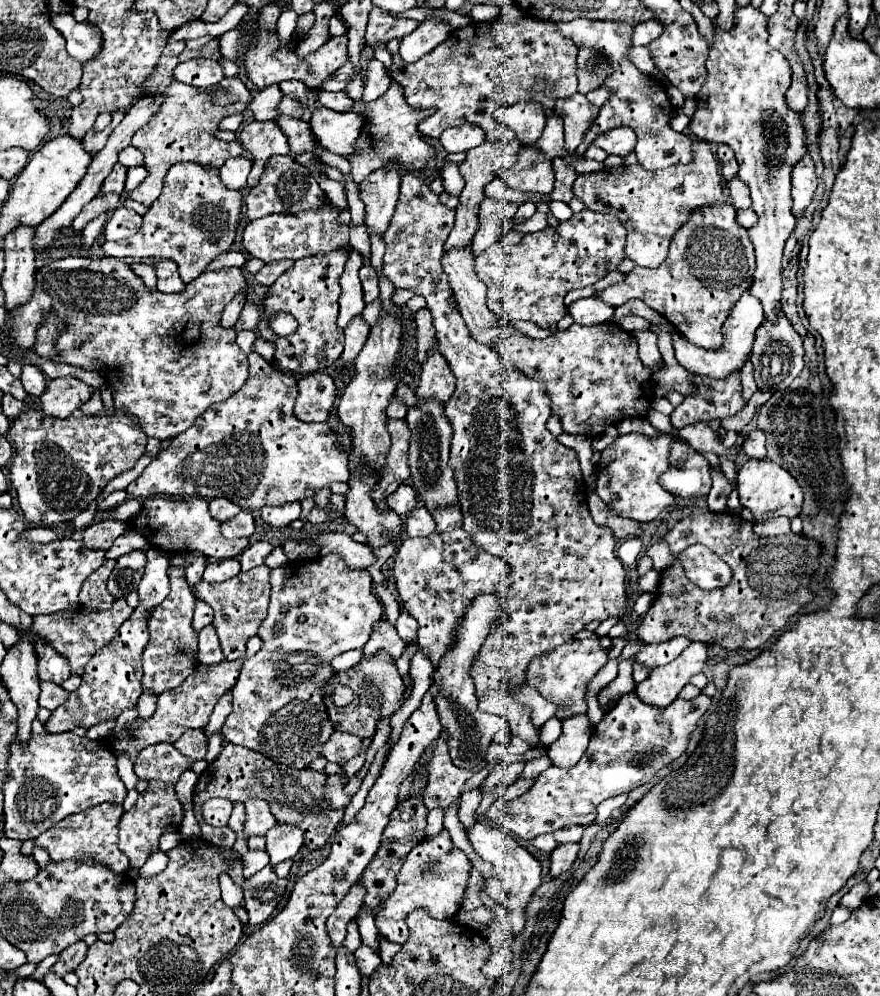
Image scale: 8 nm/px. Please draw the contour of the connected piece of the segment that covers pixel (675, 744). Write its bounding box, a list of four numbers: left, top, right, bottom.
[489,693,711,841]

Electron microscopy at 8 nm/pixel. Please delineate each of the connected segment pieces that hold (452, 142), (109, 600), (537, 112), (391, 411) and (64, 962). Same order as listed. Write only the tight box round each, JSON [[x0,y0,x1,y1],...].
[[439,123,485,153],[79,559,115,609],[497,103,545,143],[387,395,407,419],[53,941,87,977]]

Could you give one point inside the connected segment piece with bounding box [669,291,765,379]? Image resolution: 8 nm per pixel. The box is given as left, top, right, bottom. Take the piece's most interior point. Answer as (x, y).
(739, 330)

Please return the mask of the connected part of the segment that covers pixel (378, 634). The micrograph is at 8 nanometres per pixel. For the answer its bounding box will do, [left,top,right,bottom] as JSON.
[363,619,405,659]

